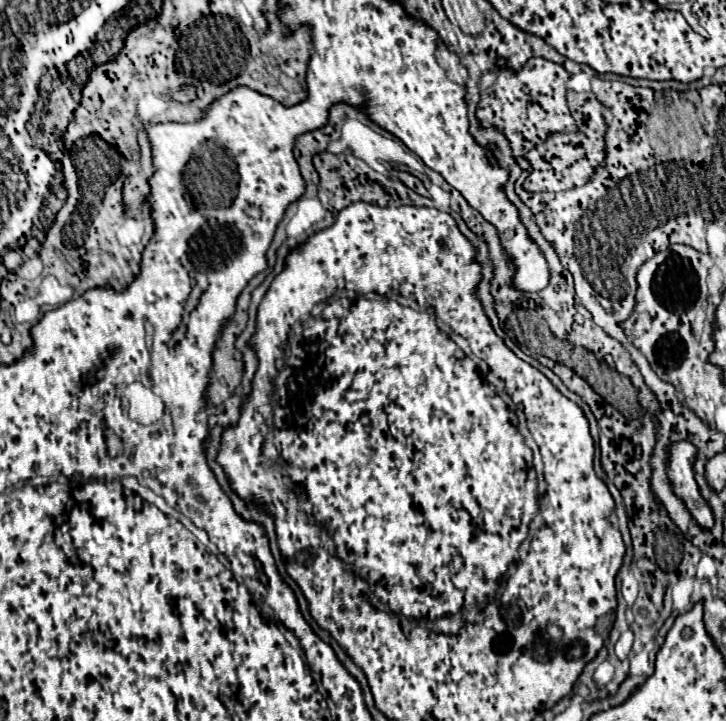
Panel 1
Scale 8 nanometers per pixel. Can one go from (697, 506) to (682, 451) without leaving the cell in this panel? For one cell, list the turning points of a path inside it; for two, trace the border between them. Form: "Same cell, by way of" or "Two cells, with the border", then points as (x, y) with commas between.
Same cell, by way of (684, 465)

